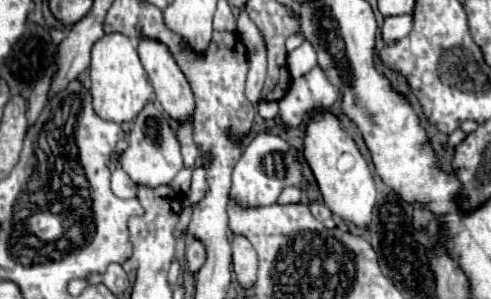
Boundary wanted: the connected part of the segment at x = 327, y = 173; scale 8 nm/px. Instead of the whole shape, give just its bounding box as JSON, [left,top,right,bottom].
[302,108,376,228]

